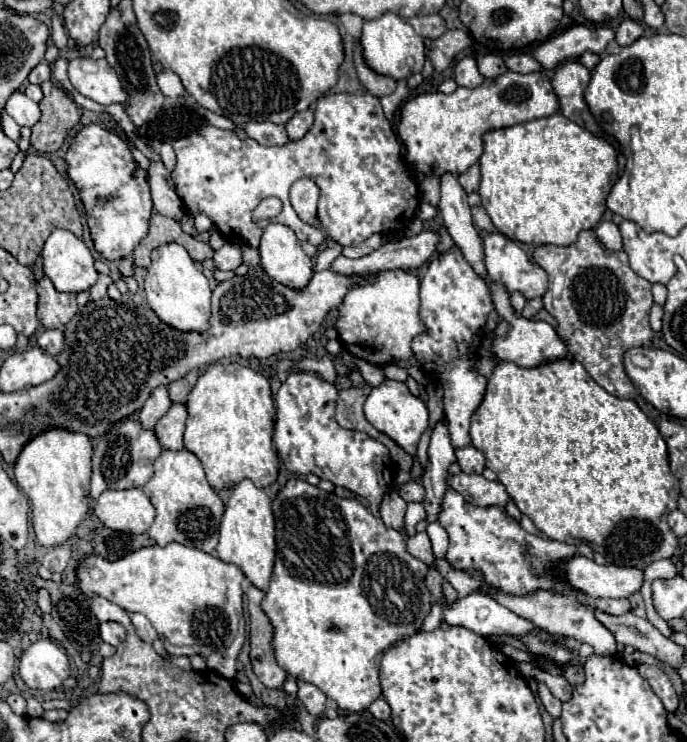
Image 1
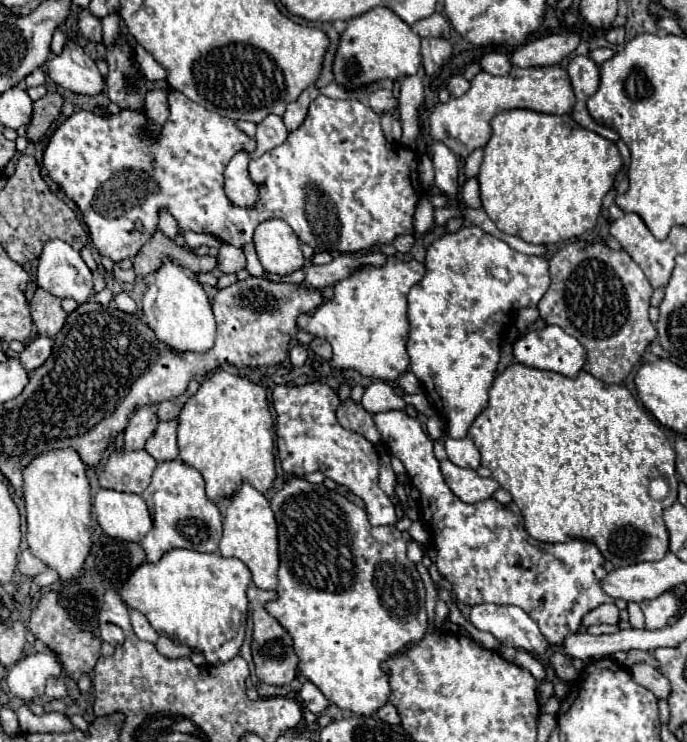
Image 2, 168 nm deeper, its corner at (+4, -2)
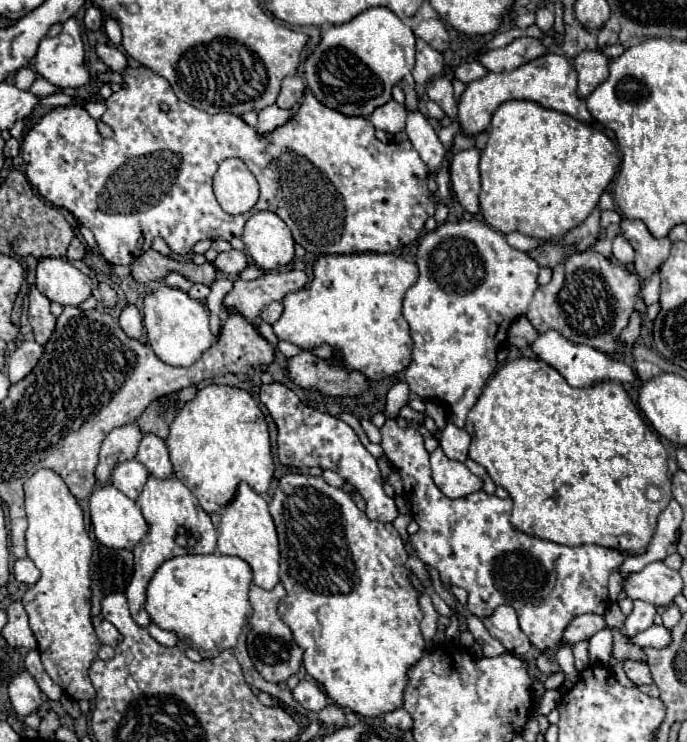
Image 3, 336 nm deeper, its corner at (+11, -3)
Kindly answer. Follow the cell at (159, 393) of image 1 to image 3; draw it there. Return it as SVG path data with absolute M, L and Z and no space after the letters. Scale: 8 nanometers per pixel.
M136 423L112 429L106 435L100 449L100 461L96 465L96 481L102 485L110 483L110 475L114 467L124 461L134 459L140 441L142 441L142 433L136 427Z

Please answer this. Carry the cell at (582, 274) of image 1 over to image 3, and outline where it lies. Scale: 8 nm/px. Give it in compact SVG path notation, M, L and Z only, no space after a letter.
M584 251L560 263L550 283L536 289L526 317L538 333L554 329L572 343L590 345L604 353L618 353L622 345L616 343L616 337L628 325L638 291L640 281L636 275L624 271L596 251Z

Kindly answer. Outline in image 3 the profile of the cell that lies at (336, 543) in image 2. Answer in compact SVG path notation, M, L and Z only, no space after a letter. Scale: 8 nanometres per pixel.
M286 473L280 483L278 489L270 501L270 513L274 517L276 529L278 529L278 539L280 539L280 581L288 591L288 599L284 599L280 603L280 615L282 621L292 629L296 643L300 643L300 647L304 649L304 667L308 671L308 675L312 675L320 685L326 687L326 693L344 709L352 709L358 715L364 717L382 717L390 711L396 711L398 707L402 707L404 703L404 689L408 685L408 669L412 665L416 665L420 661L420 657L424 655L424 639L420 633L420 619L422 619L422 611L420 605L416 605L416 597L420 597L420 593L414 589L412 581L410 581L410 573L404 567L408 553L404 549L404 541L398 535L398 531L394 529L392 523L380 523L380 521L370 521L366 517L364 511L360 511L354 503L354 499L344 491L344 489L336 489L330 487L324 477L312 477L312 475L304 475L304 473Z

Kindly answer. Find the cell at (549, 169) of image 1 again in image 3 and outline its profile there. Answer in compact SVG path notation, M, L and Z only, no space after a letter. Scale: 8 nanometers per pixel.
M512 99L498 107L490 123L490 139L480 157L480 207L488 225L504 235L518 231L536 239L552 239L578 227L598 205L600 195L620 167L614 143L596 127L534 101Z

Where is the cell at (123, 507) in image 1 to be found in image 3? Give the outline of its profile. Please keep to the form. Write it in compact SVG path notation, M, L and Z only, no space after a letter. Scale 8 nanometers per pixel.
M102 485L92 491L90 517L92 517L92 527L98 543L110 549L132 549L148 531L148 525L142 517L140 507L132 499L128 499L124 493L120 493L114 485Z

